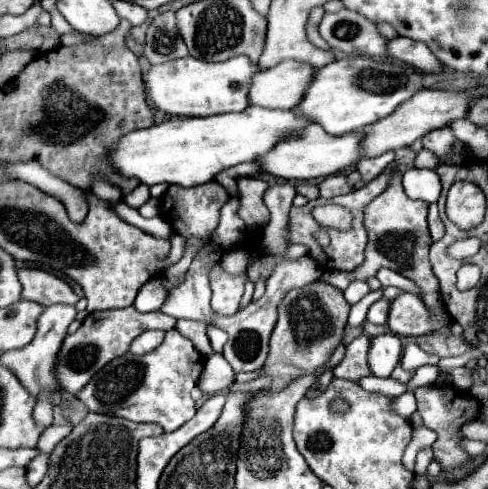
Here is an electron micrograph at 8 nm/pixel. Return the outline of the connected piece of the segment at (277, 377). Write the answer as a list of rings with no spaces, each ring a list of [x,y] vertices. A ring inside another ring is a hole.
[[[316,280],[304,288],[290,290],[278,304],[278,322],[270,336],[270,354],[264,364],[264,372],[274,378],[272,388],[278,390],[290,380],[312,372],[330,360],[334,348],[340,344],[342,330],[348,322],[350,304],[342,290],[328,282]]]

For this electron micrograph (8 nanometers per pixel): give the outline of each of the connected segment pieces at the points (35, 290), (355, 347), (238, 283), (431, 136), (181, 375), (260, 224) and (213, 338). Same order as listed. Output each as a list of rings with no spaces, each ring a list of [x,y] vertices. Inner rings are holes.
[[[20,268],[18,278],[22,284],[22,298],[38,302],[42,306],[50,304],[76,304],[78,296],[74,290],[58,276],[40,268]]]
[[[358,336],[356,340],[352,340],[352,344],[348,344],[346,348],[346,356],[344,360],[334,368],[334,376],[336,378],[348,378],[348,380],[358,380],[360,376],[368,376],[372,374],[368,362],[366,362],[366,352],[370,346],[370,338],[368,336]]]
[[[220,264],[210,270],[210,286],[212,286],[212,310],[216,314],[234,314],[238,312],[238,304],[244,294],[244,280],[242,276],[228,276]]]
[[[440,128],[440,130],[432,130],[422,138],[424,148],[432,150],[436,156],[442,158],[442,162],[446,164],[446,156],[452,152],[452,144],[454,144],[454,136],[450,128]]]
[[[166,332],[164,342],[142,356],[126,352],[106,364],[92,380],[76,394],[80,402],[86,404],[90,412],[120,416],[132,422],[152,422],[164,428],[164,432],[174,432],[186,424],[196,414],[190,390],[202,372],[204,358],[194,350],[190,340],[180,332]]]
[[[238,178],[238,190],[240,190],[240,207],[238,214],[246,228],[264,228],[268,224],[268,208],[264,206],[264,192],[268,190],[268,184],[260,178]]]
[[[210,326],[210,328],[208,328],[208,338],[210,338],[210,344],[212,344],[214,354],[222,354],[222,346],[224,346],[226,340],[228,340],[226,332],[220,330],[220,328],[216,328],[216,326]]]

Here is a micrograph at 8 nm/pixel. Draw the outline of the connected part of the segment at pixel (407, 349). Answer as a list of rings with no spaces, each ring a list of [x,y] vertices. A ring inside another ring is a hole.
[[[406,344],[404,346],[404,354],[402,354],[402,360],[400,360],[400,366],[404,370],[416,370],[424,364],[436,364],[438,362],[438,356],[428,356],[426,352],[422,352],[418,346],[412,346],[412,344]]]

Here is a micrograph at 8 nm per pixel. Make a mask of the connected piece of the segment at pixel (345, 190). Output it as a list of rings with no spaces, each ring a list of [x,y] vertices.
[[[344,174],[328,176],[320,182],[320,196],[326,198],[326,200],[340,196],[340,194],[350,194],[352,190],[354,190],[354,186],[348,182],[348,178]]]

